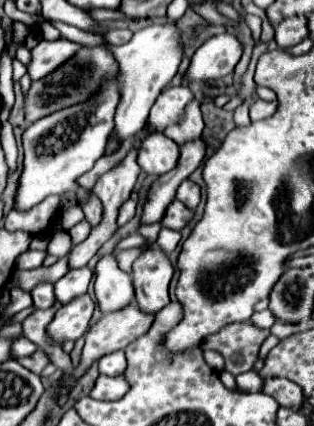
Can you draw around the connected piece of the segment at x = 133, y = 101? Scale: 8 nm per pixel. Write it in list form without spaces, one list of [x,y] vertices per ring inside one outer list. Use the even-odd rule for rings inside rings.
[[[52,21],[52,25],[58,27],[62,37],[66,37],[70,41],[76,41],[76,43],[86,45],[86,47],[102,45],[114,55],[114,59],[120,65],[120,73],[124,73],[124,77],[120,77],[120,81],[124,81],[124,85],[120,85],[122,97],[120,97],[120,105],[118,105],[118,111],[116,111],[116,117],[114,117],[116,127],[114,127],[112,137],[118,143],[122,143],[124,139],[136,135],[146,125],[150,107],[154,105],[156,97],[168,87],[168,83],[172,81],[172,77],[178,71],[178,65],[180,65],[180,59],[182,59],[182,43],[180,43],[178,27],[176,25],[148,25],[140,31],[136,31],[134,37],[128,43],[110,45],[100,35],[84,33],[82,29],[76,29],[76,27],[70,27],[70,25],[56,25],[54,21]]]

